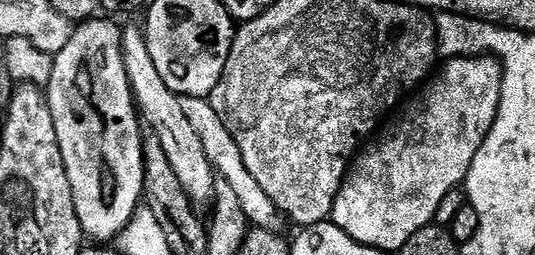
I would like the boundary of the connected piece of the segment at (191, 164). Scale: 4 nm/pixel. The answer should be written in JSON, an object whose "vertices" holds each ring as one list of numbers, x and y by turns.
{"vertices":[[124,28,121,34,125,67,140,118,145,122,146,128,155,133,157,139,161,141,166,158,169,159,169,166,173,167,174,174,181,181,184,191,192,202,210,202,215,195,217,175,205,155,205,147,201,147,201,139,197,136,197,131,193,131,193,126,189,124,185,111,181,111,179,94,165,87,165,79,161,79,161,75,157,72,157,67,153,64,153,55,149,55,144,30]]}

